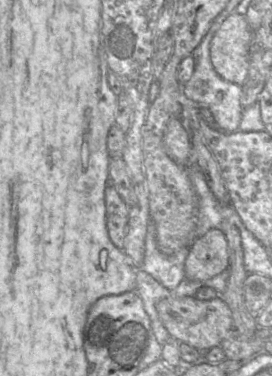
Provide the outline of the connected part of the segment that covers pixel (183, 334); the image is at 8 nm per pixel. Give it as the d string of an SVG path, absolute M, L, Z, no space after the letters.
M174 297L160 300L156 305L158 316L168 331L170 338L186 343L200 352L207 352L220 346L228 332L233 328L232 315L221 297L202 301L193 297Z

